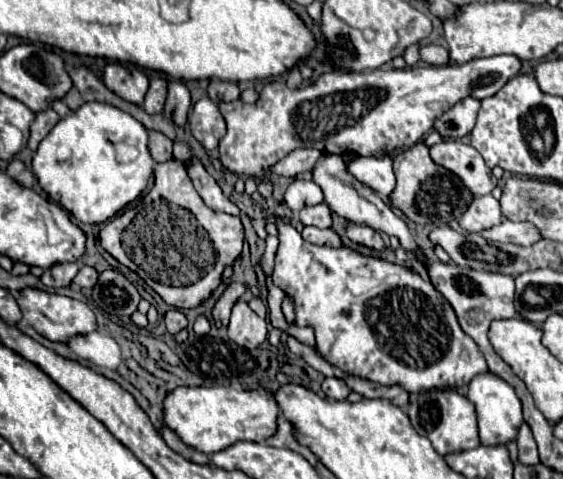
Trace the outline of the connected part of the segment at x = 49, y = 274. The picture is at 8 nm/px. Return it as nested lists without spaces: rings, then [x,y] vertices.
[[[61,262],[61,264],[53,264],[51,268],[47,268],[41,276],[41,282],[47,286],[47,288],[63,288],[63,286],[69,286],[71,280],[75,278],[79,270],[79,264],[77,262]]]

